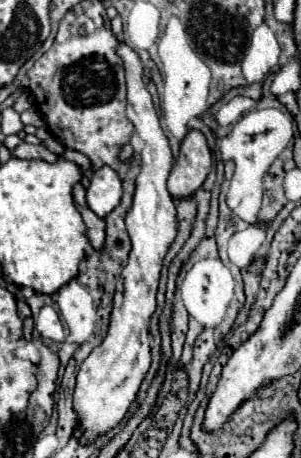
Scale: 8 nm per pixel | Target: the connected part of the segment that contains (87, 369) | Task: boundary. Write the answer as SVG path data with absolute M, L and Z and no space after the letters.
M119 41L117 49L119 57L123 59L125 79L127 79L127 117L135 125L135 133L139 139L139 153L141 153L141 173L135 181L135 197L133 205L125 217L127 233L131 237L131 253L127 265L121 271L113 311L109 321L109 331L101 345L97 345L89 357L81 363L77 373L77 387L75 387L75 411L79 415L79 423L83 429L83 439L91 441L99 433L109 431L115 427L127 413L131 401L135 399L139 385L151 365L151 351L149 351L149 319L155 311L155 293L157 281L161 273L163 257L177 235L177 217L175 205L167 191L167 177L173 165L173 155L169 149L169 141L161 129L155 105L151 95L143 83L143 63L139 55Z

